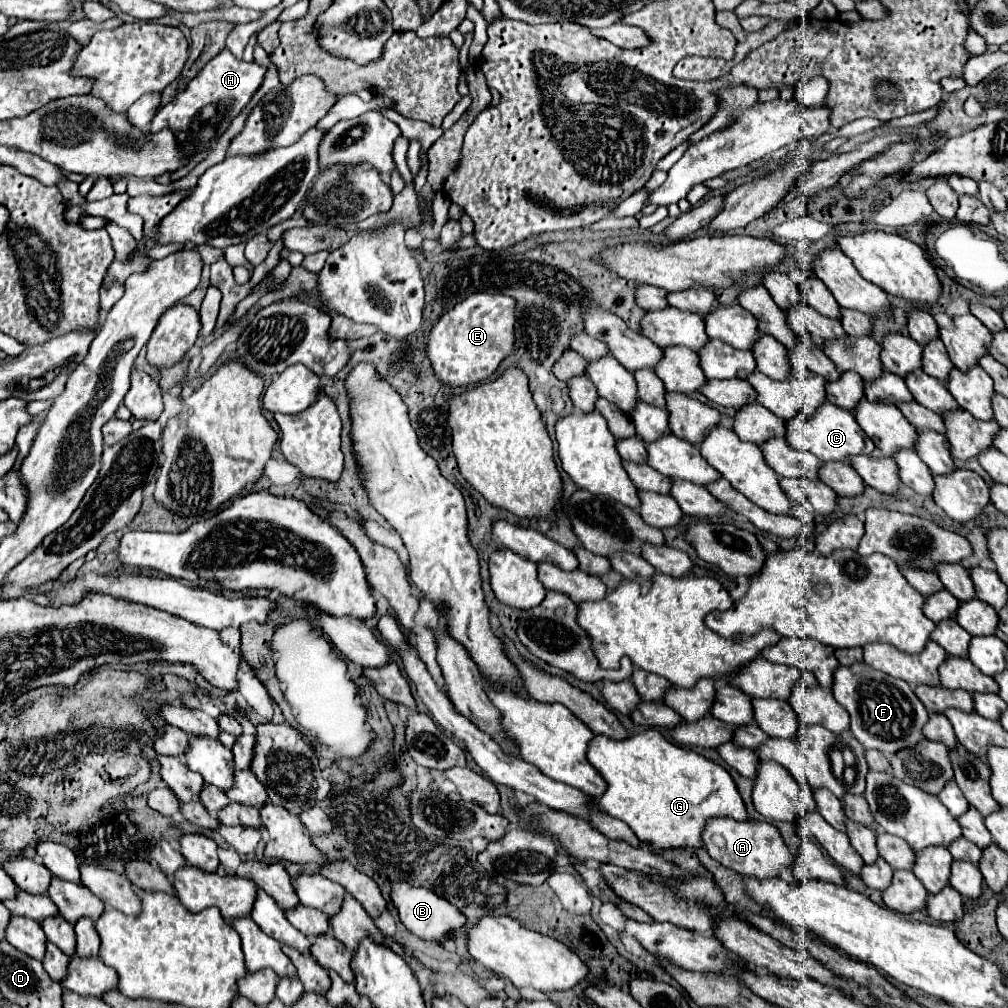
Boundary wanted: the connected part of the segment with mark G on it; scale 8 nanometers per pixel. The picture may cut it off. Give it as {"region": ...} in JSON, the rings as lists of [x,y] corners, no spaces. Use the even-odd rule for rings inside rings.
{"region":[[[648,729],[624,741],[596,735],[588,749],[590,763],[608,783],[600,807],[630,825],[642,843],[662,849],[700,849],[702,831],[712,817],[750,821],[744,801],[730,773],[706,757],[666,741],[656,729]]]}

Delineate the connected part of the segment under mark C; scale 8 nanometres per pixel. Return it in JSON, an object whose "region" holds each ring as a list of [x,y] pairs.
{"region":[[[824,401],[814,415],[796,415],[794,419],[786,421],[786,437],[792,447],[814,453],[820,461],[848,461],[850,455],[870,455],[874,451],[872,439],[864,435],[860,425],[856,423],[850,411],[836,407],[834,403]]]}

